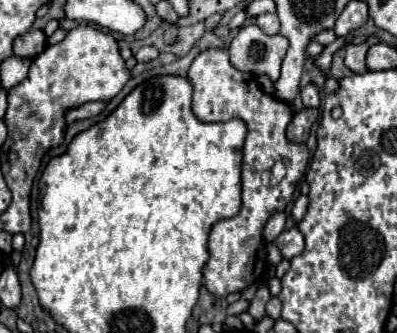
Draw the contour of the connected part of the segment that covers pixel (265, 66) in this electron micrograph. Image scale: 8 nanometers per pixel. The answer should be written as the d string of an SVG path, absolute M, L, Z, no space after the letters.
M256 23L244 25L228 47L230 63L236 69L252 75L268 75L272 81L280 77L280 65L286 51L286 37L266 35Z

